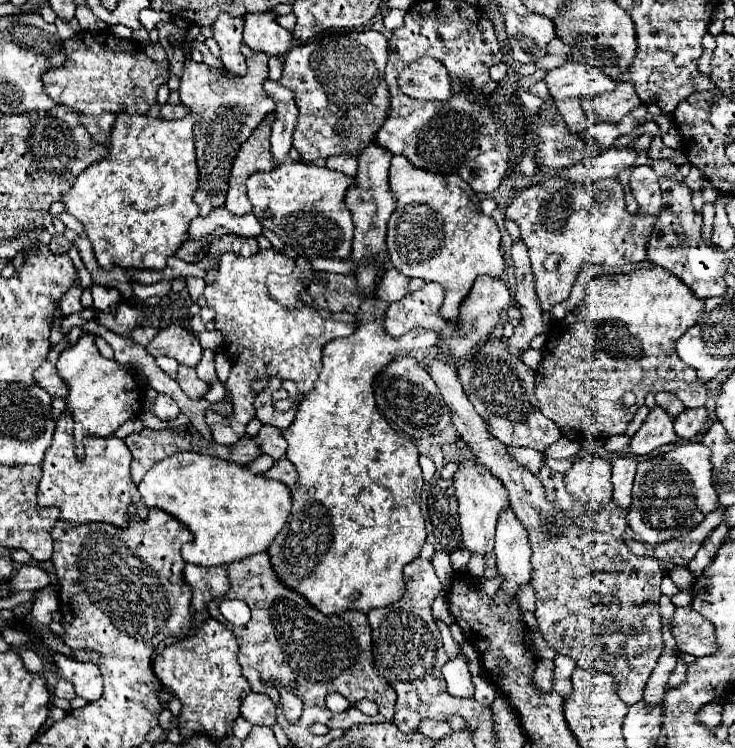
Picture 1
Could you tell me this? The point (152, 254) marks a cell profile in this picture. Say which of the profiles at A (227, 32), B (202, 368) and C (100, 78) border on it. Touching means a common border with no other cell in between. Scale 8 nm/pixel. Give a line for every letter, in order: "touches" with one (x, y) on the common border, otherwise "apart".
A: apart
B: apart
C: touches (129, 113)

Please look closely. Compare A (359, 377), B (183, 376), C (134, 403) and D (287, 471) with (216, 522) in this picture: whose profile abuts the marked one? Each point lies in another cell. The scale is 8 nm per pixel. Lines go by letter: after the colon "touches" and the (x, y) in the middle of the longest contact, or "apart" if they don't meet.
A: touches (286, 520)
B: apart
C: apart
D: touches (276, 480)

